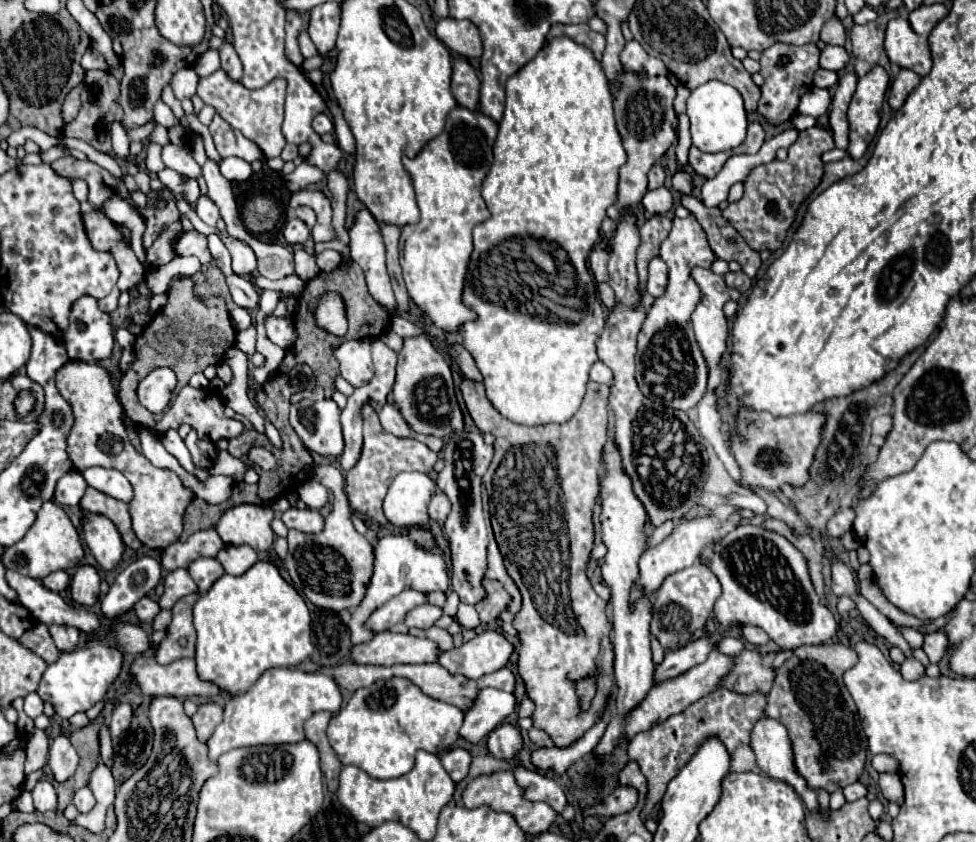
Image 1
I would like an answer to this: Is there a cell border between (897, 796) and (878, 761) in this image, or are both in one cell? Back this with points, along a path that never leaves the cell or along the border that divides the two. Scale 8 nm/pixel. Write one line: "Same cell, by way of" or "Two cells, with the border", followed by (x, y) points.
Two cells, with the border (877, 775), (885, 772), (898, 773)

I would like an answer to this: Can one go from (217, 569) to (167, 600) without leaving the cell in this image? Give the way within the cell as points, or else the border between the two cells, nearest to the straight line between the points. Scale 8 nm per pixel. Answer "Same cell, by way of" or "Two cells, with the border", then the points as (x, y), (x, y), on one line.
Two cells, with the border (188, 568), (188, 571), (190, 572), (192, 579), (196, 582), (196, 585), (198, 586), (199, 592)

